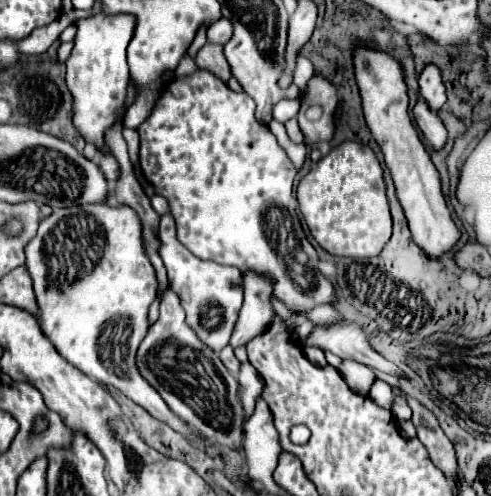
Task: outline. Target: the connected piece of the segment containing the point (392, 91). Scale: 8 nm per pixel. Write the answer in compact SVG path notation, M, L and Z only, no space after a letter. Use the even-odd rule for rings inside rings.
M364 46L354 52L354 68L356 68L356 82L362 94L366 124L384 152L386 166L390 168L396 186L396 196L406 212L406 220L412 230L412 240L428 256L440 256L442 252L448 252L458 242L460 232L442 196L438 170L434 168L430 154L426 152L408 116L408 94L406 94L402 68L396 60L392 60L384 52L376 52Z

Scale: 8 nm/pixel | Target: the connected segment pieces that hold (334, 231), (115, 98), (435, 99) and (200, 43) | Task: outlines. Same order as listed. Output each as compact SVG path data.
M342 142L330 150L298 184L300 210L314 240L334 256L378 256L392 234L392 218L382 180L382 168L372 148L360 142Z
M94 14L90 18L76 20L74 50L66 60L66 84L74 98L72 124L88 144L94 144L98 152L106 152L106 128L114 126L114 120L122 120L126 108L126 92L130 84L126 48L134 32L136 18L130 14L104 16Z
M426 64L426 68L422 70L418 78L418 84L420 84L420 96L428 102L428 106L432 110L440 110L446 102L446 88L444 88L438 66Z
M201 26L200 30L198 30L196 34L194 42L192 42L190 48L188 49L189 56L195 58L199 49L202 48L206 44L206 42L207 42L206 27Z

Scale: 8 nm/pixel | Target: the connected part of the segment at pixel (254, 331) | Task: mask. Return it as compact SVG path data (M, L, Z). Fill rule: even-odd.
M248 270L242 277L242 288L246 288L246 294L238 322L230 338L232 348L248 344L254 336L258 336L264 328L268 328L272 320L270 316L274 314L270 306L270 294L274 290L272 278Z

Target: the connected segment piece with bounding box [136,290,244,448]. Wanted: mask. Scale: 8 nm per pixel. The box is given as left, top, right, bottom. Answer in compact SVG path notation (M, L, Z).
M166 290L162 298L160 318L150 326L146 338L142 340L136 364L142 378L148 380L156 392L160 392L168 408L186 424L222 448L240 448L244 420L236 392L236 376L224 368L220 358L204 346L196 332L186 324L180 300L172 290Z

